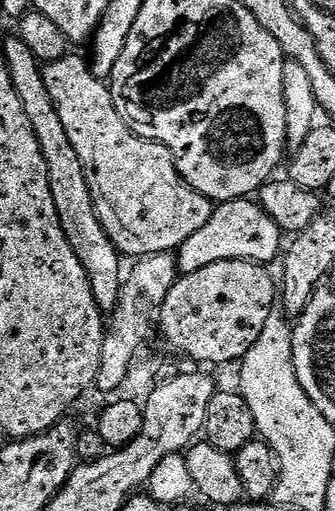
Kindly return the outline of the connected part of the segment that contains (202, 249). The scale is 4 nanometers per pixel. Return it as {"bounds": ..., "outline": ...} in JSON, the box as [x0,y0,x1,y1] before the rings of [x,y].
{"bounds":[176,198,284,276],"outline":[[[250,198],[224,200],[215,207],[212,218],[188,238],[176,250],[178,271],[183,276],[212,262],[232,262],[233,260],[251,260],[254,264],[273,265],[279,259],[284,248],[284,233],[273,218],[263,210],[261,204]]]}

